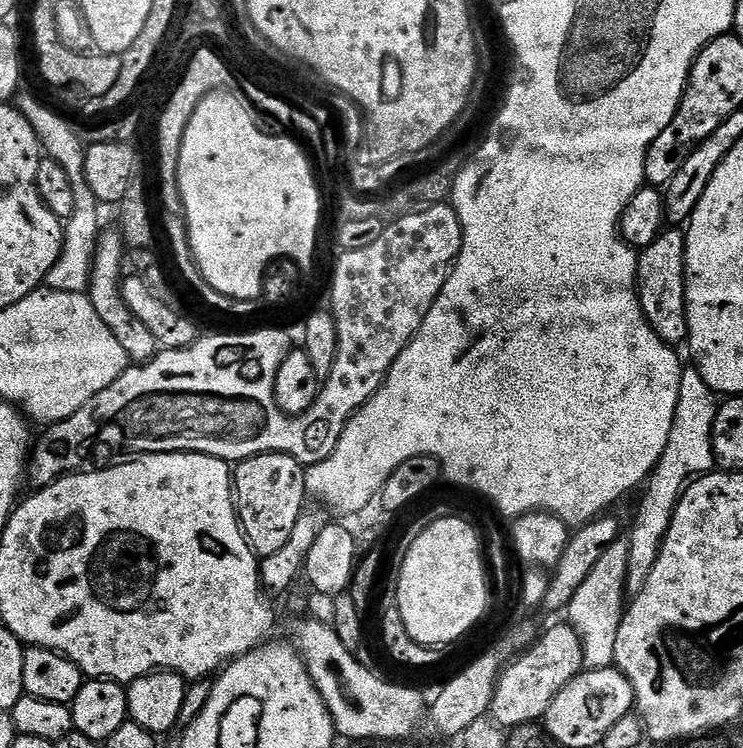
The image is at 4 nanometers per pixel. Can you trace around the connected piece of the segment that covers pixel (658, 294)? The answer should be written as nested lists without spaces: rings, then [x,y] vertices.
[[[672,226],[661,232],[658,238],[654,238],[650,246],[643,248],[636,261],[636,292],[640,296],[642,314],[646,314],[646,322],[650,322],[654,334],[673,346],[683,345],[688,338],[685,254],[685,233],[679,227]]]

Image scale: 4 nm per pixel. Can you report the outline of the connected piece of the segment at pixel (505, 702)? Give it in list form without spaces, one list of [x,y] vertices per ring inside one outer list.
[[[561,622],[546,629],[500,673],[492,699],[491,719],[505,730],[514,729],[519,724],[543,721],[550,702],[554,702],[557,694],[580,675],[583,668],[582,646],[571,624]]]

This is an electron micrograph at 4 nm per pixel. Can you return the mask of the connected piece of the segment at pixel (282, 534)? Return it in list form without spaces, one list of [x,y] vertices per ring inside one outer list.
[[[264,452],[235,465],[232,473],[232,491],[236,501],[236,515],[240,518],[244,537],[257,557],[263,558],[274,554],[274,550],[282,550],[282,546],[286,546],[287,540],[290,539],[290,534],[294,534],[294,522],[298,522],[301,512],[305,511],[304,496],[306,500],[310,492],[304,481],[305,475],[305,465],[281,452]]]

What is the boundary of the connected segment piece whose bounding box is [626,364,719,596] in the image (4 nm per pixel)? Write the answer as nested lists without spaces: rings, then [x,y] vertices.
[[[695,365],[683,367],[682,382],[679,383],[678,403],[675,406],[674,421],[667,438],[666,449],[656,463],[643,489],[642,500],[634,514],[630,534],[627,535],[627,593],[636,595],[645,588],[665,534],[668,533],[673,512],[685,488],[695,479],[715,469],[713,454],[713,426],[719,408],[717,395],[701,376]]]

